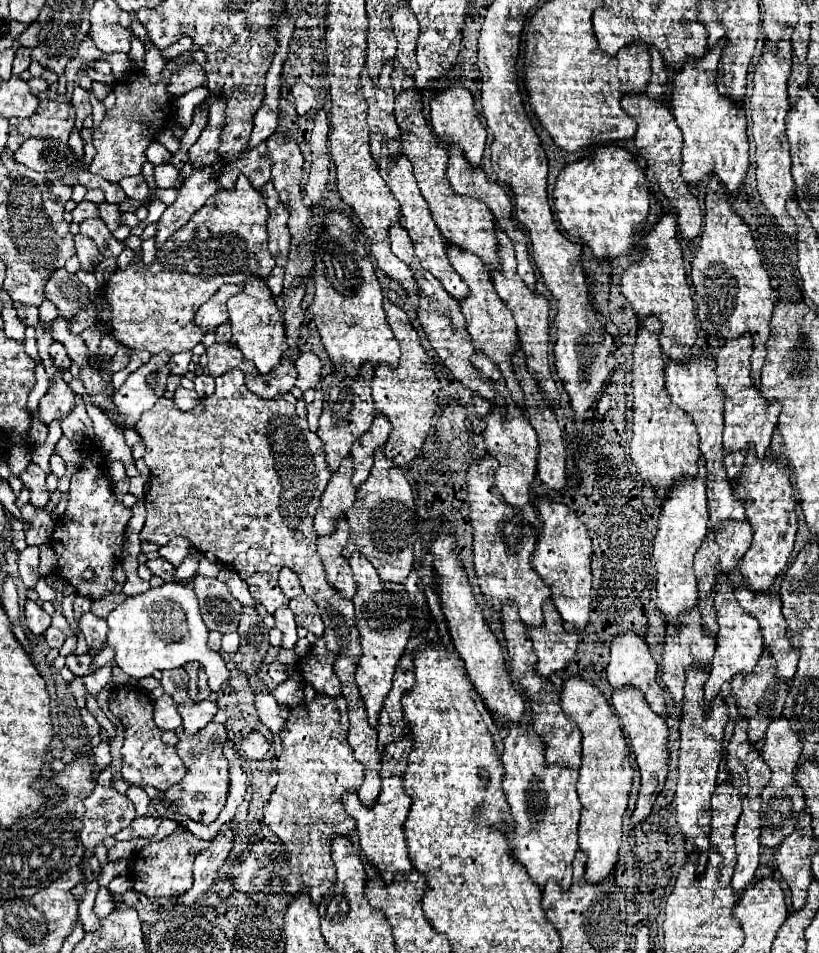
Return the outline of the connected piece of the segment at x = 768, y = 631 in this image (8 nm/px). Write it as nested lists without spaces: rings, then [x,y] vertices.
[[[740,586],[740,588],[736,588],[736,598],[738,598],[740,606],[748,614],[754,614],[754,618],[760,622],[764,646],[778,664],[778,680],[790,682],[796,672],[796,664],[798,664],[800,656],[790,642],[790,634],[786,630],[786,620],[782,616],[780,596],[766,594],[766,592],[764,594],[752,592],[746,586]]]

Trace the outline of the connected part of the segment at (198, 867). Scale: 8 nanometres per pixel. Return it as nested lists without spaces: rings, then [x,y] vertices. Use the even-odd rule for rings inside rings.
[[[226,826],[210,844],[206,852],[200,852],[194,862],[194,886],[180,896],[184,906],[194,904],[216,880],[216,874],[226,864],[228,854],[232,852],[232,828]]]

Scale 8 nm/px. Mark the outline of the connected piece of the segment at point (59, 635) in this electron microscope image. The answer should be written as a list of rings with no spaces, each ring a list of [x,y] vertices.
[[[50,626],[50,628],[46,630],[44,638],[46,638],[46,642],[48,642],[48,646],[50,646],[50,648],[60,648],[60,646],[64,644],[64,640],[66,640],[66,634],[64,634],[62,630],[58,630],[58,628]]]

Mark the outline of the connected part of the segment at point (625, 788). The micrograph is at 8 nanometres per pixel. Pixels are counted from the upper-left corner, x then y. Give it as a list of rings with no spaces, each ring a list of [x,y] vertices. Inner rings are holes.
[[[568,678],[562,686],[560,698],[562,710],[576,720],[582,730],[582,764],[578,776],[578,796],[582,802],[582,814],[578,824],[578,840],[580,848],[588,852],[586,864],[586,880],[600,882],[612,874],[614,864],[618,860],[618,848],[622,840],[622,816],[628,806],[628,796],[632,790],[632,764],[630,764],[630,748],[626,744],[624,732],[620,728],[618,716],[602,696],[602,692],[582,680]]]

